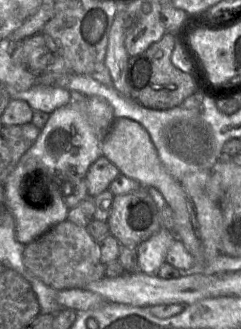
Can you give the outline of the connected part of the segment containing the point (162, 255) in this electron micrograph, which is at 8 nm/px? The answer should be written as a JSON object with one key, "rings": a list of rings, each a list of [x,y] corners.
{"rings":[[[162,227],[156,234],[141,243],[137,248],[138,271],[156,275],[166,261],[167,252],[176,239],[171,230]]]}

